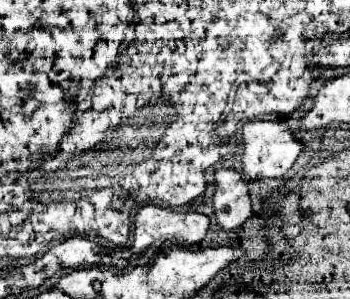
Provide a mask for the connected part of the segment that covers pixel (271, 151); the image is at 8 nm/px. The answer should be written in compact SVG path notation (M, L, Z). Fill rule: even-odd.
M249 121L243 127L245 137L245 157L243 157L243 175L251 179L281 179L293 167L297 157L303 151L301 141L289 129L287 123L277 121Z

